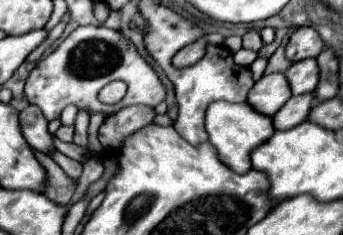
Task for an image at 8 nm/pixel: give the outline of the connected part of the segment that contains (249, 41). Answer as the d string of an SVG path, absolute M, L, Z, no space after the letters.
M248 31L244 35L244 49L250 49L250 51L260 51L262 47L262 39L260 39L260 33L258 31Z

